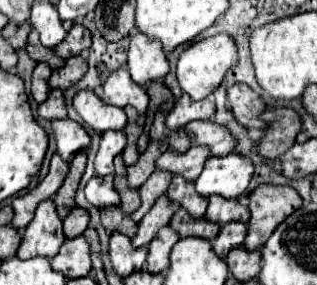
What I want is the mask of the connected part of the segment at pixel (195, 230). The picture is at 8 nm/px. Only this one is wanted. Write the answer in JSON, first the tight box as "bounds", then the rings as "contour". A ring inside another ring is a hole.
{"bounds":[170,209,220,241],"contour":[[[178,209],[174,213],[174,219],[170,221],[170,227],[180,233],[180,237],[202,237],[208,241],[214,241],[220,227],[218,223],[210,223],[208,219],[194,219],[188,211]]]}

